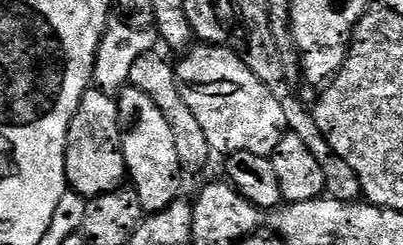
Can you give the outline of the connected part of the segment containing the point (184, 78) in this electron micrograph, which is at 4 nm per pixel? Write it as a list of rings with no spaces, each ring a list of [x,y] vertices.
[[[200,43],[183,54],[174,68],[182,99],[194,111],[194,119],[198,119],[202,131],[206,131],[213,154],[249,153],[271,158],[288,132],[286,111],[262,87],[262,79],[246,67],[235,48]]]

